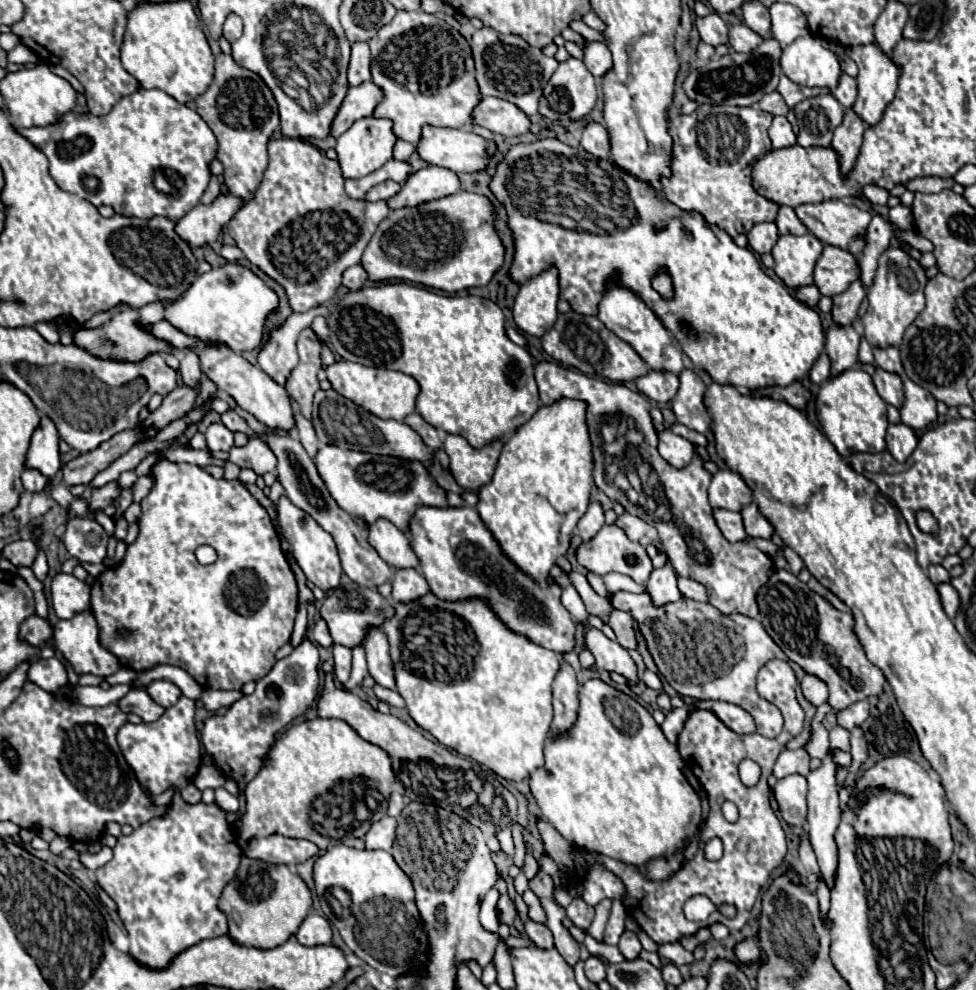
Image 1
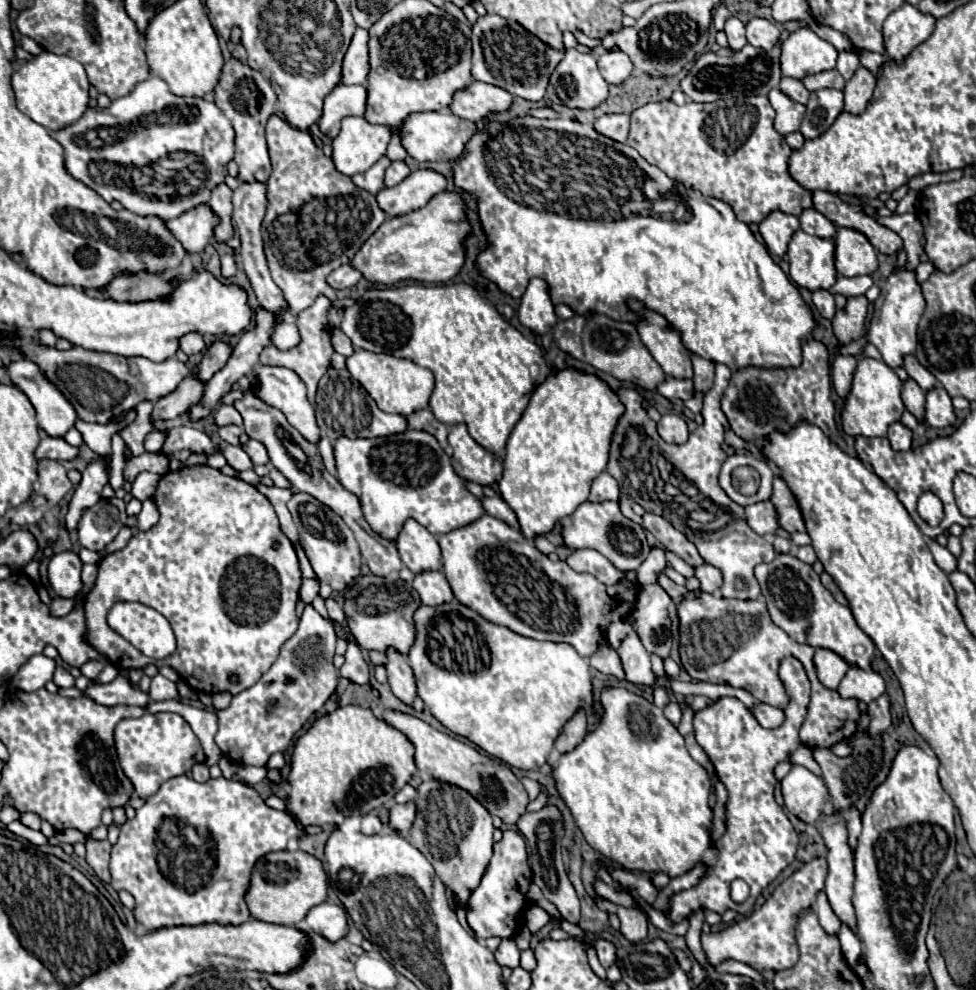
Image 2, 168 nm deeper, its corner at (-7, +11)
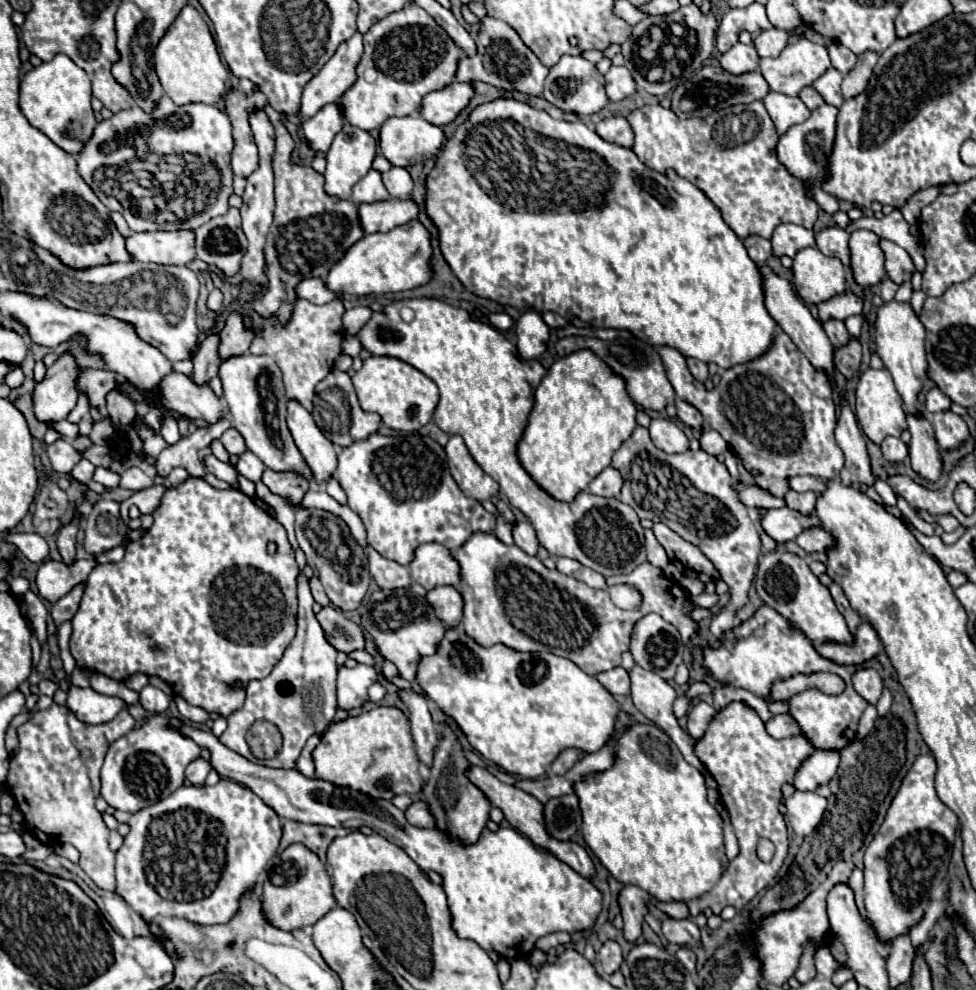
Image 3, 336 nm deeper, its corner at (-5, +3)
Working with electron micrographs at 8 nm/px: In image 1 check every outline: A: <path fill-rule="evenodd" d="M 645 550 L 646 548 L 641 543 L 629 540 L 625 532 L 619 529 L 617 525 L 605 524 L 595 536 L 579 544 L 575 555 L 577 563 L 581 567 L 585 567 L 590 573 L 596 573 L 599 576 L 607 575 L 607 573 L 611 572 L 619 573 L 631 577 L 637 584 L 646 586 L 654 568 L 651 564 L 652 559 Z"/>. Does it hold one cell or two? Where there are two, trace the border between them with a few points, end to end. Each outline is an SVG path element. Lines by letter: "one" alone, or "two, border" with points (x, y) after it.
A: one

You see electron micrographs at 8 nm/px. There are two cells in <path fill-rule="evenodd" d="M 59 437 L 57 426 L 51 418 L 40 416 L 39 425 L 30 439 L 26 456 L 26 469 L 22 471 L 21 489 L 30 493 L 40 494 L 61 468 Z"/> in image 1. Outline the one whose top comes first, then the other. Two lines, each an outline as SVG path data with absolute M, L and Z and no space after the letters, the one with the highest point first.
M40 416L39 425L30 439L30 446L26 456L26 468L39 470L47 478L54 478L61 468L59 437L57 426L51 418Z
M26 468L22 471L21 481L21 489L30 493L40 494L40 491L44 491L44 487L49 483L49 478L46 475L40 474L39 470Z

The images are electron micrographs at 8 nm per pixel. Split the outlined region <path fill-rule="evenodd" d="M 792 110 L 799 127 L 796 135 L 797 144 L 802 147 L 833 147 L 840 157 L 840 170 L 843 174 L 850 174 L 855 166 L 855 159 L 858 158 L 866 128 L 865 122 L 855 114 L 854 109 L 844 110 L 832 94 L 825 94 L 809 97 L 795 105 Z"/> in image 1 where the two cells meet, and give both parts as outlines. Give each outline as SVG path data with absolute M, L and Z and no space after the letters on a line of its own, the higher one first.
M832 94L809 97L792 110L799 127L797 144L802 147L831 146L835 128L843 122L845 114Z
M853 108L845 110L843 122L835 128L830 147L833 147L840 157L840 170L843 174L850 174L855 166L855 159L858 158L859 148L863 143L865 128L865 122L855 114Z

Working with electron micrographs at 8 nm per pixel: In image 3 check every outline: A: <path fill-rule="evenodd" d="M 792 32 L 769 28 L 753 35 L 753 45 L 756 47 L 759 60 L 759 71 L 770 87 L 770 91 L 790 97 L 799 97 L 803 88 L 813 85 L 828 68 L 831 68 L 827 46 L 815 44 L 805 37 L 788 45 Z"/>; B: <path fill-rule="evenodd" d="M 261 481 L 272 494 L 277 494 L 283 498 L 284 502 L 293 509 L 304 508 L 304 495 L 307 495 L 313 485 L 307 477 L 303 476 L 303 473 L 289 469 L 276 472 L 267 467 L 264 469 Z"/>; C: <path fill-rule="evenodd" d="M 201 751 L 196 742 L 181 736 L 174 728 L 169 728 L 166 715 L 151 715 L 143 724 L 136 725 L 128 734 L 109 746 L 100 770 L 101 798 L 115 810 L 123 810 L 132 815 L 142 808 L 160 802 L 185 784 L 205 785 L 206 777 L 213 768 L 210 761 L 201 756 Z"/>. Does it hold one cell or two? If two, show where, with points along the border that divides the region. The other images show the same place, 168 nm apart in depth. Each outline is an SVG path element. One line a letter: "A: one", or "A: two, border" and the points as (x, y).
A: two, border (787, 44), (776, 57), (761, 57)
B: one
C: two, border (200, 754), (184, 770), (184, 780), (186, 783)

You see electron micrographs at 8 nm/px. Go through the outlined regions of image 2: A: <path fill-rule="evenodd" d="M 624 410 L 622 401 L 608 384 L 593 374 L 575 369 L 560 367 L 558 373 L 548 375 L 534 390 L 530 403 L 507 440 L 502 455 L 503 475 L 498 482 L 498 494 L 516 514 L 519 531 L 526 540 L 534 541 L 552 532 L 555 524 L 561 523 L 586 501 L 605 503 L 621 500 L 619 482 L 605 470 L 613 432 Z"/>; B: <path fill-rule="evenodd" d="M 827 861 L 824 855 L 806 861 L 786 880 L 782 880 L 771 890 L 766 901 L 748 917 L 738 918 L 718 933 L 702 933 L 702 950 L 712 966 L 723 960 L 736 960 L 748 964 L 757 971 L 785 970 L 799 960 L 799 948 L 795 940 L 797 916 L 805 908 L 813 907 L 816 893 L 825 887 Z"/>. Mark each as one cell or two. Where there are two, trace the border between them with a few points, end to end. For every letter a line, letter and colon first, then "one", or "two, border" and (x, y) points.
A: two, border (605, 471), (602, 471), (593, 480), (587, 497), (588, 500)
B: one

